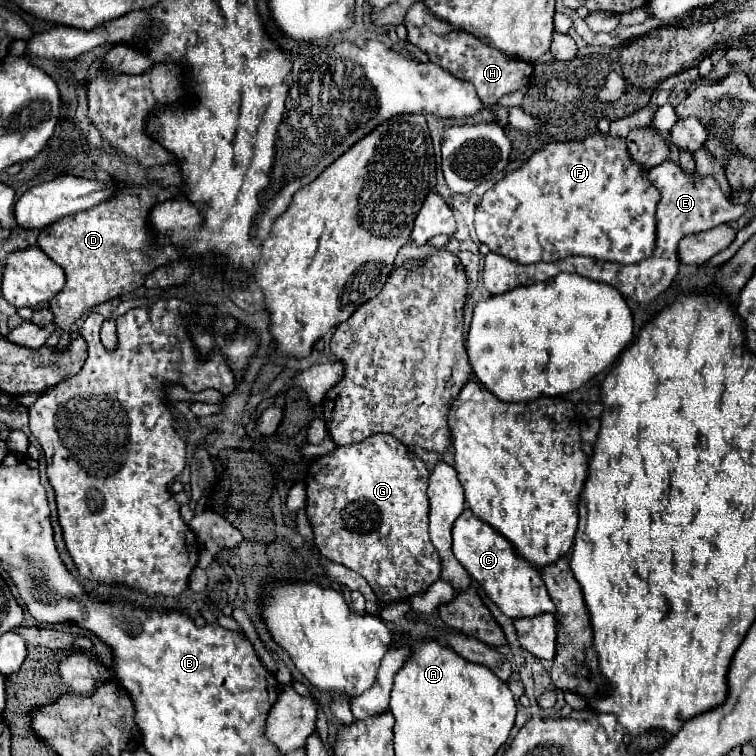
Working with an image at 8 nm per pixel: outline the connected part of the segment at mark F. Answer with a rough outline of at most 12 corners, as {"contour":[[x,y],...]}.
{"contour":[[625,138],[547,142],[487,190],[519,264],[655,250],[661,192]]}

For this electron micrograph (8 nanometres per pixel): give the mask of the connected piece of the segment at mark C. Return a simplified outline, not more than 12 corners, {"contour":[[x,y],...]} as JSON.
{"contour":[[465,510],[453,554],[509,618],[556,615],[539,572]]}

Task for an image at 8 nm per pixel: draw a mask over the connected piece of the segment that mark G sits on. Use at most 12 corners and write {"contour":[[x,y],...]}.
{"contour":[[389,434],[309,464],[321,554],[381,604],[441,562],[425,462]]}

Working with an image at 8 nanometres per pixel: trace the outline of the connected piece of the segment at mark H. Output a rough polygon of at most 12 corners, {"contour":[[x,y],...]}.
{"contour":[[423,2],[407,40],[471,82],[483,106],[529,84],[525,60],[455,30]]}

